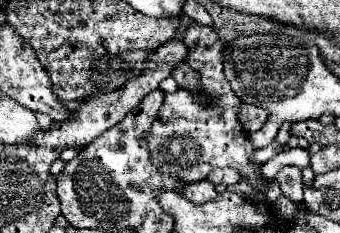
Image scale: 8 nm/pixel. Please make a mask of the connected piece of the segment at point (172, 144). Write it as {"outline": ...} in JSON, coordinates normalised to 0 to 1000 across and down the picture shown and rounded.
{"outline":[[[568,103],[538,146],[532,180],[550,197],[544,266],[591,326],[585,412],[597,412],[597,446],[562,403],[556,378],[538,369],[526,369],[526,386],[509,403],[485,403],[462,515],[438,558],[438,644],[450,704],[462,704],[474,738],[544,773],[544,790],[609,764],[609,747],[632,721],[691,721],[744,798],[774,815],[785,773],[768,764],[768,712],[738,695],[750,635],[732,618],[732,584],[697,506],[709,421],[685,395],[656,318],[656,172],[626,120]]]}

